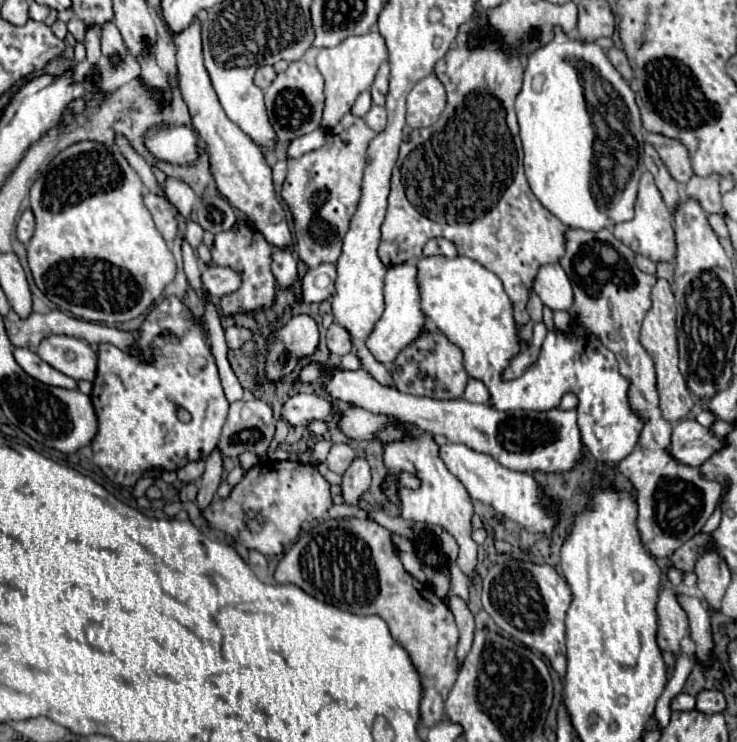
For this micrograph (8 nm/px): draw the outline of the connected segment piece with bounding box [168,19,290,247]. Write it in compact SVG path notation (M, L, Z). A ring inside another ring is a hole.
M198 19L192 21L192 25L180 33L170 33L172 43L176 45L176 61L178 61L178 77L180 77L180 93L186 101L190 115L192 115L192 127L200 135L200 139L206 145L206 151L210 155L210 173L216 181L216 187L220 195L224 195L234 207L238 207L248 219L256 225L256 229L266 237L270 245L276 247L288 247L290 245L290 229L284 217L284 209L276 197L274 183L272 183L272 167L268 165L264 151L258 143L254 143L236 123L232 123L224 109L220 107L220 101L214 93L214 87L210 83L208 71L202 61L202 45L200 45L200 23Z

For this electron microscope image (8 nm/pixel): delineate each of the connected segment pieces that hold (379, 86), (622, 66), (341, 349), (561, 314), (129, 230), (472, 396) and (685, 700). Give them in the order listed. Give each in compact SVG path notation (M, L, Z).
M382 63L380 69L378 69L378 75L370 87L370 93L372 93L372 103L374 105L384 105L384 97L388 93L388 63Z
M616 47L608 49L608 57L612 59L614 67L624 75L624 79L628 79L628 81L632 81L632 79L634 79L634 71L632 71L630 61L628 61L628 57L626 57L626 53L624 53L622 49L616 49Z
M336 323L328 329L328 333L326 333L326 343L328 343L330 353L340 355L340 357L352 351L352 339L350 339L348 331L344 331L344 329L342 329L340 325L336 325Z
M554 311L553 319L556 328L560 331L567 331L570 328L571 316L566 311Z
M78 141L60 151L34 181L30 205L36 217L36 231L26 245L28 265L38 289L62 311L106 325L124 323L142 315L176 275L174 255L142 203L142 181L116 147Z
M470 377L466 391L464 391L464 399L472 401L472 403L488 403L488 389L484 387L482 381Z
M680 693L678 697L672 699L672 709L674 711L692 711L696 705L696 699L692 695L686 695L686 693Z

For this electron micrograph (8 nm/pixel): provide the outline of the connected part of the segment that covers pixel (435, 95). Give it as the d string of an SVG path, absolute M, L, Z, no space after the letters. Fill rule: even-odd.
M436 75L424 77L408 95L408 113L406 123L412 129L430 127L436 123L440 113L446 107L446 93L444 85L438 81Z

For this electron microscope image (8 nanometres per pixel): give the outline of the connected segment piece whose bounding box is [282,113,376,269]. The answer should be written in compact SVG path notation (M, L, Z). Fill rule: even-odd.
M348 113L332 131L326 133L324 147L298 159L288 159L288 175L282 185L282 199L294 217L298 255L310 269L318 267L320 263L336 263L342 253L342 239L360 201L366 149L374 137L376 133L364 123L364 119Z

